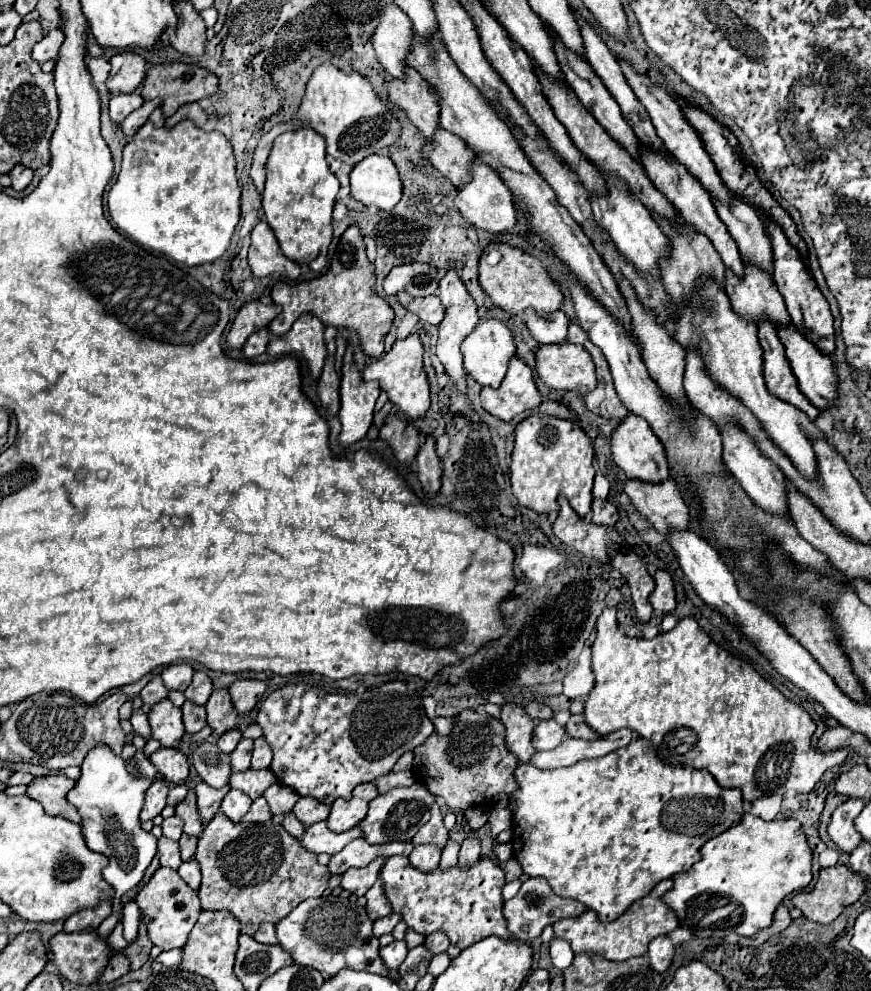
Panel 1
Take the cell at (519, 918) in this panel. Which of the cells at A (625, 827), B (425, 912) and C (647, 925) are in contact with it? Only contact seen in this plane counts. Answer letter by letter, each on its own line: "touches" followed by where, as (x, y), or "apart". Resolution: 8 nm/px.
A: touches (556, 893)
B: touches (506, 921)
C: touches (568, 917)

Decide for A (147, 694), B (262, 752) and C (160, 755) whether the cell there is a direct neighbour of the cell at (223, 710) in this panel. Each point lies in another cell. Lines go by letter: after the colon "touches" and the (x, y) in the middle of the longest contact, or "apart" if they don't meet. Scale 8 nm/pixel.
A: apart
B: apart
C: apart

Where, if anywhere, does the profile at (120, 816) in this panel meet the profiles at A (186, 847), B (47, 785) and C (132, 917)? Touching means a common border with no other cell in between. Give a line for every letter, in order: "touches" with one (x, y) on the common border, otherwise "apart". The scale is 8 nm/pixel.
A: apart
B: touches (73, 805)
C: touches (123, 913)

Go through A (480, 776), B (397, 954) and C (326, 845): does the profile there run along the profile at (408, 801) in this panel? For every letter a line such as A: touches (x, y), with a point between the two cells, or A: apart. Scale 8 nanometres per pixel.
A: touches (427, 788)
B: apart
C: touches (361, 830)

